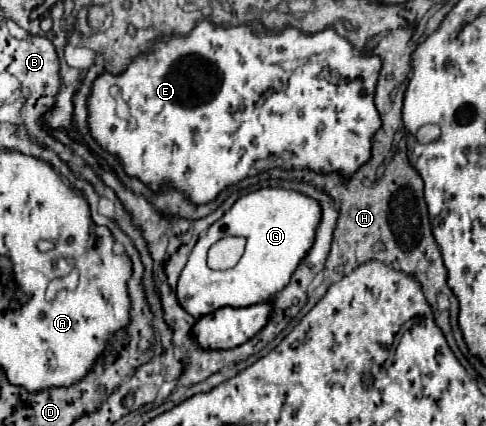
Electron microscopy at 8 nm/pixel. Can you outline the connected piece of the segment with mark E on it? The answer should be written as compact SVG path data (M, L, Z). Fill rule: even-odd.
M202 20L188 36L162 36L156 42L156 48L148 54L138 56L132 60L128 70L120 76L104 74L96 78L94 90L88 100L88 124L92 136L98 140L98 144L108 150L110 154L118 156L122 160L122 166L128 176L136 176L142 182L146 182L152 190L158 190L162 182L170 182L180 192L188 194L194 204L206 204L214 200L220 190L224 190L230 184L236 184L238 180L246 176L256 176L264 170L270 170L274 166L284 168L310 168L314 172L342 172L342 176L352 176L364 162L370 160L372 150L372 134L380 128L380 116L374 106L374 90L380 70L380 58L378 56L366 56L366 54L354 54L354 48L348 40L338 36L332 28L326 28L318 34L306 36L296 28L286 28L282 34L268 34L260 22L254 22L252 26L238 26L238 28L214 28L210 20ZM118 98L128 104L128 114L118 116Z

